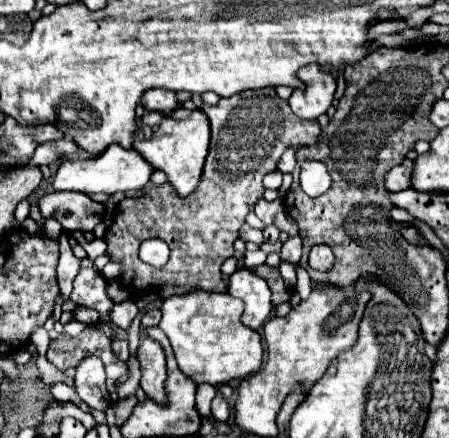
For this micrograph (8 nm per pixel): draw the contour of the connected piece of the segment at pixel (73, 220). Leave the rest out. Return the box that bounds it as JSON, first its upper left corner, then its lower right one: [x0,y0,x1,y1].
[39,191,103,233]

